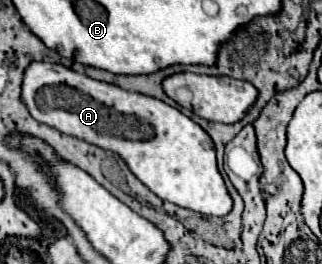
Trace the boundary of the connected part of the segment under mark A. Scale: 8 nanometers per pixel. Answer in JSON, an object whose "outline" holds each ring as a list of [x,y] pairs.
{"outline":[[[47,62],[27,66],[21,100],[37,122],[119,154],[129,170],[161,200],[205,216],[225,216],[231,210],[209,134],[177,108]]]}

